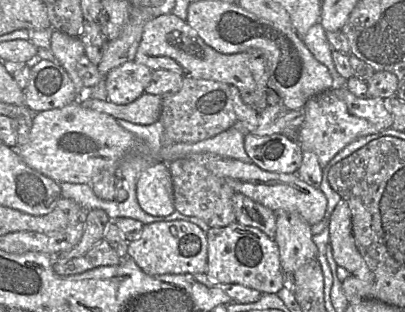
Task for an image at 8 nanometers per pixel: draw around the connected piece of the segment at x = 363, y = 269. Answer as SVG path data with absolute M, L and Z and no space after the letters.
M346 201L337 204L328 217L329 243L339 266L363 281L372 281L372 273L359 253L352 233L351 211Z

